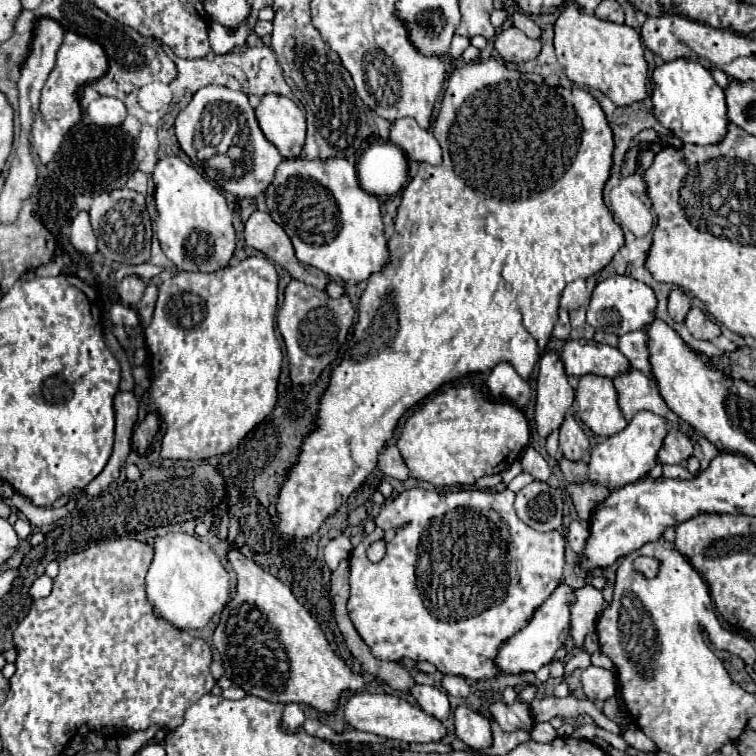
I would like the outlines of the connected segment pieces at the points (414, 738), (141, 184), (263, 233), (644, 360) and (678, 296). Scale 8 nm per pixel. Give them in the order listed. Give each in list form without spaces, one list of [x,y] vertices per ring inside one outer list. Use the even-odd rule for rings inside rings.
[[[354,693],[344,703],[344,719],[358,731],[368,731],[392,741],[402,743],[436,743],[442,741],[448,735],[448,729],[440,719],[434,719],[432,715],[424,713],[420,707],[412,705],[410,701],[396,697],[396,695],[372,695],[372,693]]]
[[[136,171],[134,175],[130,175],[126,187],[132,189],[132,191],[138,191],[142,195],[146,195],[146,183],[148,183],[148,177],[142,171]]]
[[[254,211],[244,227],[244,239],[248,247],[254,247],[262,251],[268,259],[272,259],[276,265],[284,267],[292,279],[304,281],[316,289],[324,289],[328,283],[328,277],[296,259],[292,243],[282,227],[278,227],[272,217],[266,211]]]
[[[632,331],[618,337],[618,349],[632,367],[640,369],[642,373],[650,375],[650,363],[648,363],[648,347],[646,347],[646,333],[644,331]]]
[[[674,289],[668,297],[668,313],[674,321],[684,321],[690,305],[692,305],[692,301],[682,289]]]

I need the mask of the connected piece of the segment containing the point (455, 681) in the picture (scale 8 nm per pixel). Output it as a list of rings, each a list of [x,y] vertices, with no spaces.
[[[442,675],[442,687],[446,689],[448,695],[454,695],[454,697],[468,697],[470,693],[470,685],[466,683],[464,677],[458,677],[458,675]]]

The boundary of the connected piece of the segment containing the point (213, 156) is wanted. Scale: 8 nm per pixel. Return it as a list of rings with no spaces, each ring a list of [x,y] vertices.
[[[206,85],[174,119],[176,137],[190,159],[200,159],[204,173],[236,197],[258,197],[270,185],[278,163],[284,159],[262,135],[246,93],[222,85]]]

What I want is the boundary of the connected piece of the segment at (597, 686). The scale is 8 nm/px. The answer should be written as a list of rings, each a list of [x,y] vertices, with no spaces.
[[[590,665],[582,673],[582,689],[590,701],[606,701],[616,695],[616,679],[610,671]]]

